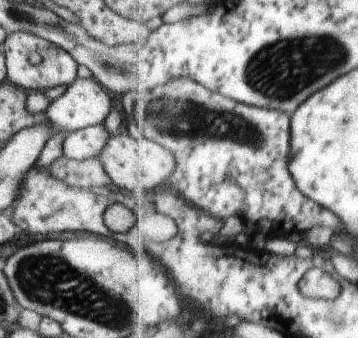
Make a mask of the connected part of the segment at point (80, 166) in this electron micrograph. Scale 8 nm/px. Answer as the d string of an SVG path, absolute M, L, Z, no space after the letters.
M62 156L49 165L49 174L57 180L63 180L69 186L100 190L110 188L113 182L99 157L91 157L85 160L71 160Z

